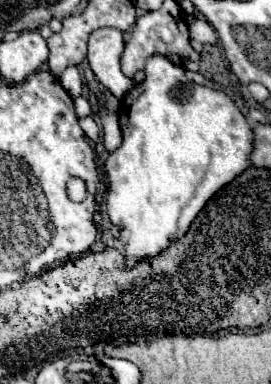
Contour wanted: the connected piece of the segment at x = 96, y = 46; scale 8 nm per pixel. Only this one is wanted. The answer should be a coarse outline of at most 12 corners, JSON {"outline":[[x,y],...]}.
{"outline":[[97,28],[89,36],[89,64],[119,100],[133,88],[121,72],[123,32]]}

